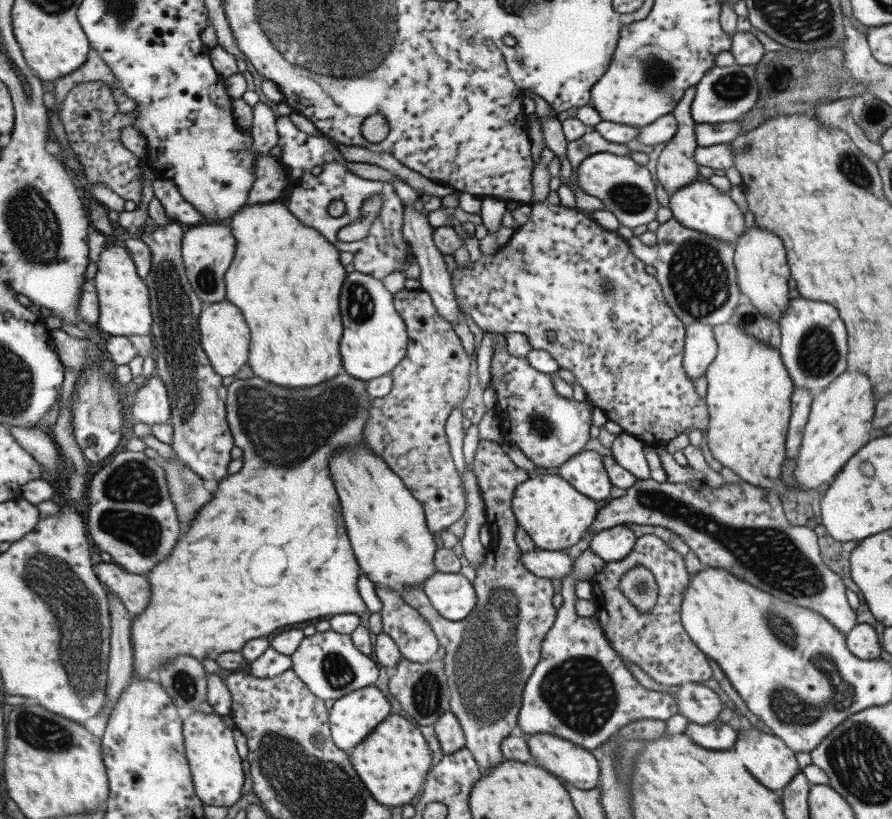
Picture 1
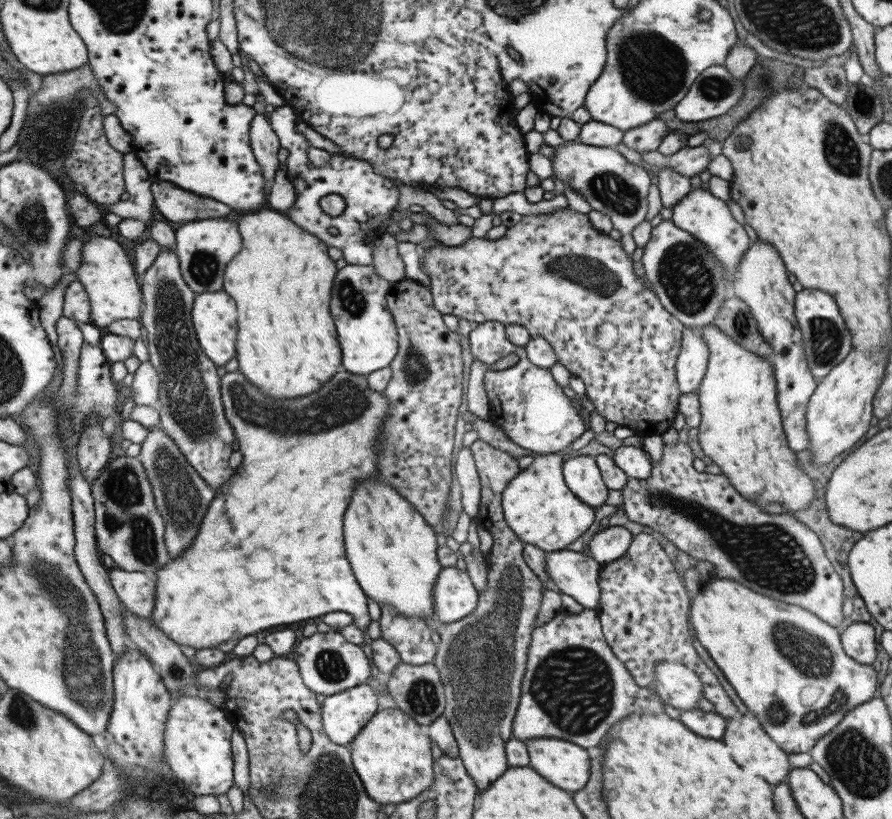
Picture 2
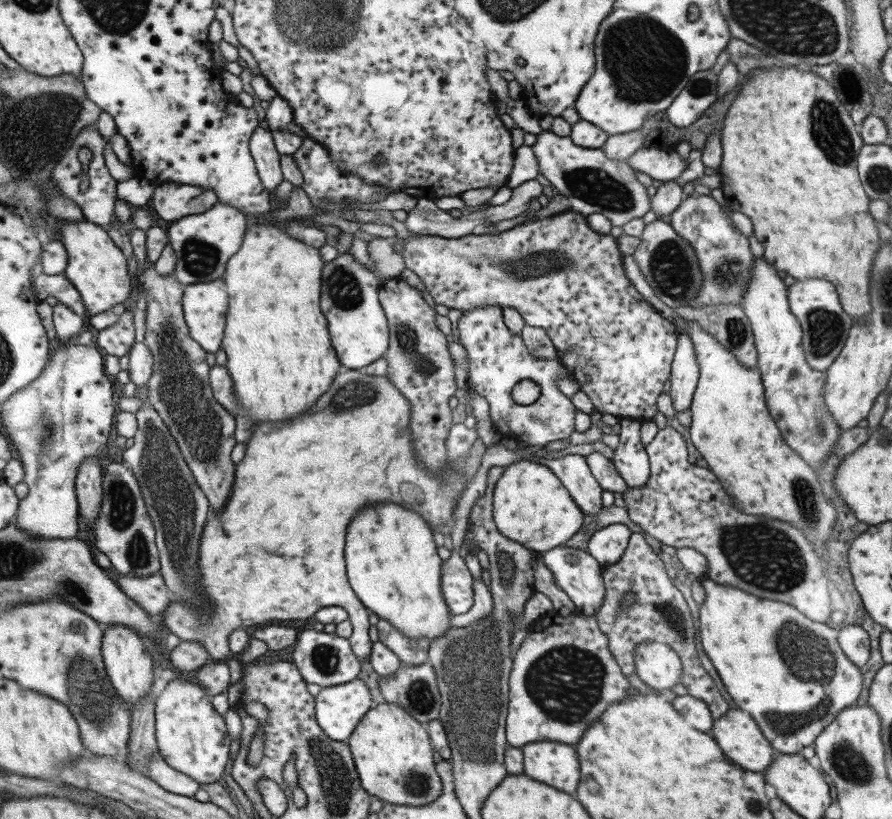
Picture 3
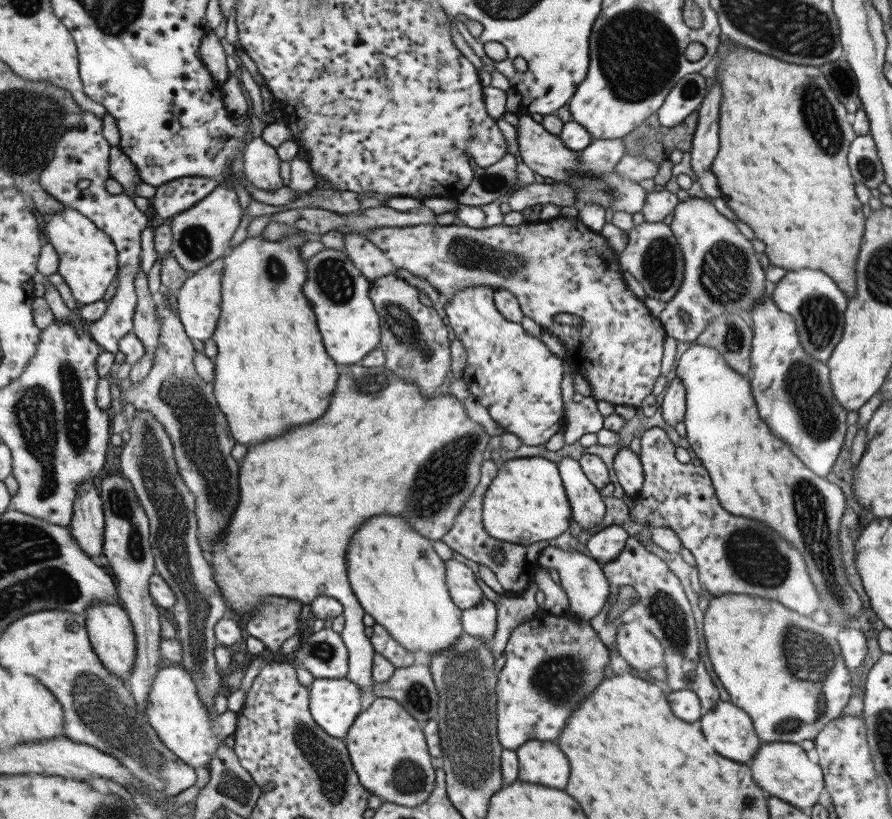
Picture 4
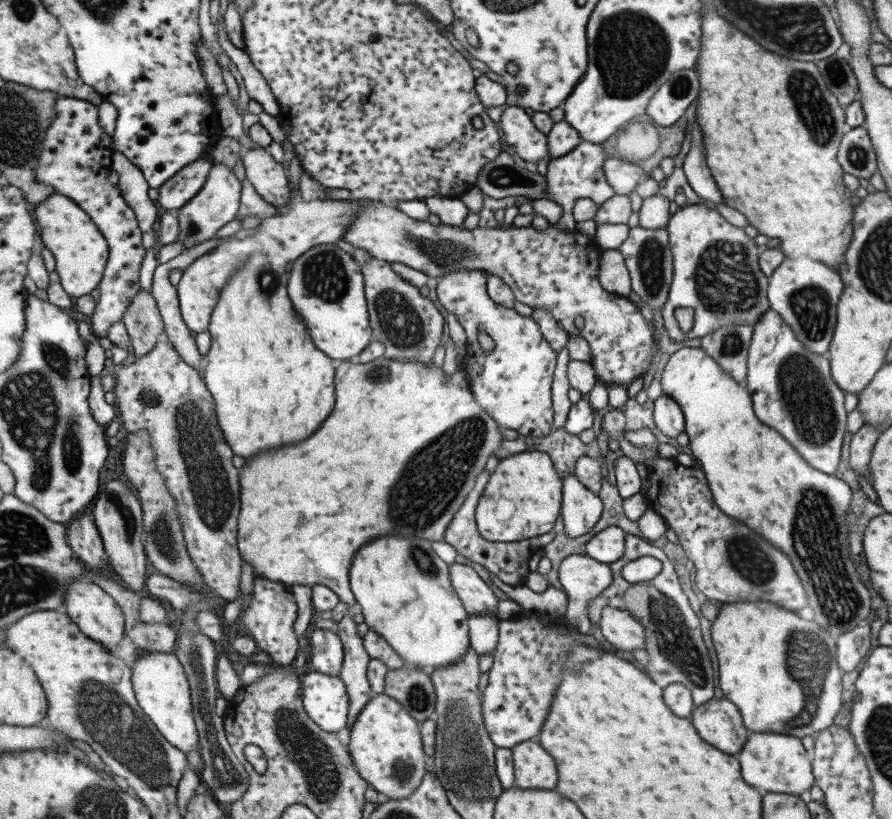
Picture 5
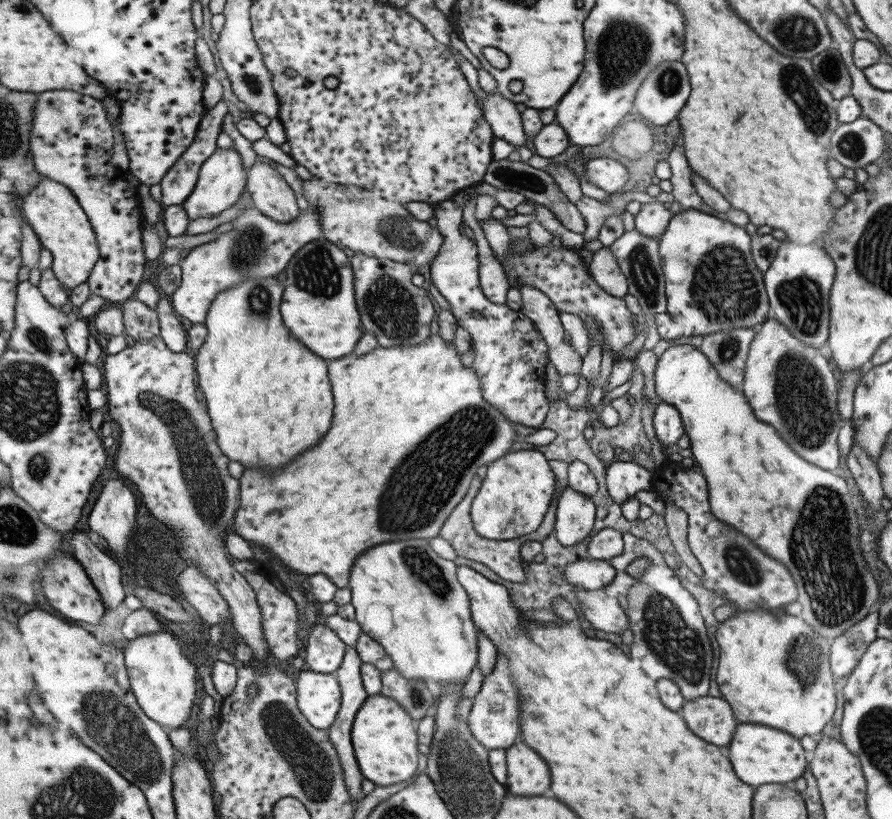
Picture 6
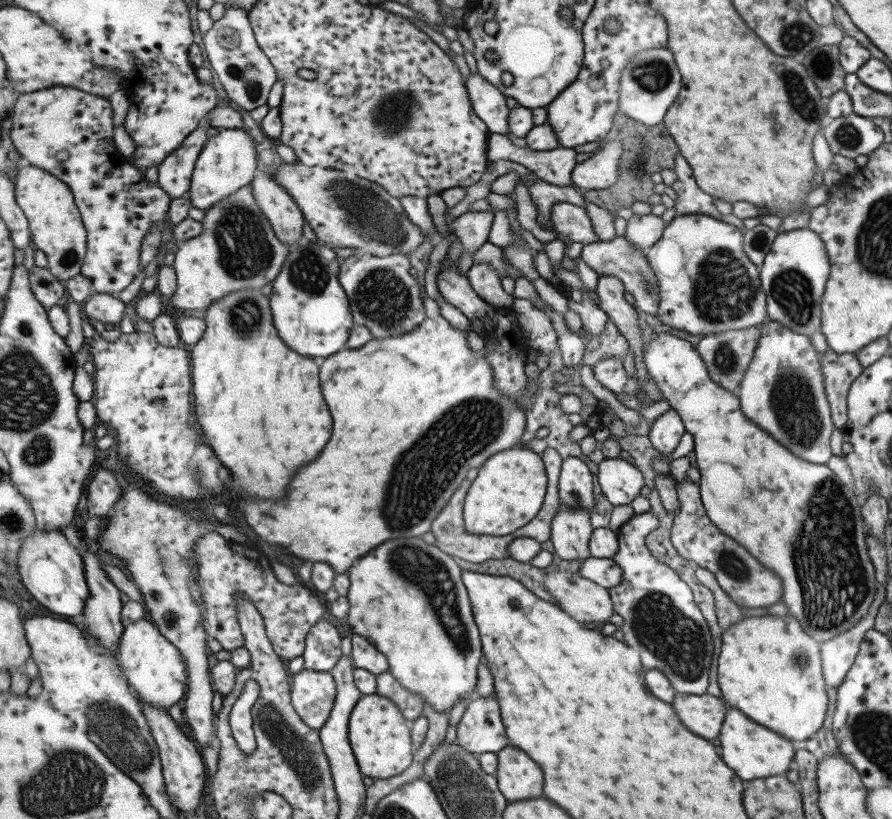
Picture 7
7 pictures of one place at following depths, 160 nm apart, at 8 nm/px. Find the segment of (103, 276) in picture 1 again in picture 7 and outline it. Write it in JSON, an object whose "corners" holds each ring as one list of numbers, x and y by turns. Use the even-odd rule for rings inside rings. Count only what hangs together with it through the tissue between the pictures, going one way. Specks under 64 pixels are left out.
{"corners":[[24,163,16,174,16,199,29,220,35,250,43,250,52,273,64,282,82,273,88,230,72,188,47,170]]}

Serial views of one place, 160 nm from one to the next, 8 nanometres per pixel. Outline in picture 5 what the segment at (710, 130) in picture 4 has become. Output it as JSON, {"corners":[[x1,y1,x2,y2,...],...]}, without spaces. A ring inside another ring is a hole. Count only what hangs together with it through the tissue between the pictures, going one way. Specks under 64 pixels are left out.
{"corners":[[694,122,691,131,690,149,684,156,682,169,689,188,699,198,714,202,716,205,722,203,722,196,719,194,719,189,715,186,715,181,705,162,705,153,702,150,702,134,696,122]]}

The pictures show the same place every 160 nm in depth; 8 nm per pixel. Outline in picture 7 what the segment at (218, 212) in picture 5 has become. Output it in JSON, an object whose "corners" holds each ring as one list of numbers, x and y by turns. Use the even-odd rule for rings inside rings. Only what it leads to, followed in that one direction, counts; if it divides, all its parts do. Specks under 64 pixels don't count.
{"corners":[[226,128,207,137,197,155,187,196,193,208,205,210,214,202,229,196,241,186,249,185,255,175,256,152,251,134,244,129]]}

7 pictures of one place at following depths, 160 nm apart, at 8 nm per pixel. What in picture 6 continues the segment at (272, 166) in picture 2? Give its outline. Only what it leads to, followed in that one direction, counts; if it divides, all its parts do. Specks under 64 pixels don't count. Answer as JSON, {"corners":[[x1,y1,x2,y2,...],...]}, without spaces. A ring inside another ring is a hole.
{"corners":[[256,162,246,171,245,191,249,192,253,206,269,219,288,224,293,221,300,210,295,203,296,195,292,188,285,182,285,179,274,170,272,166,264,162]]}

